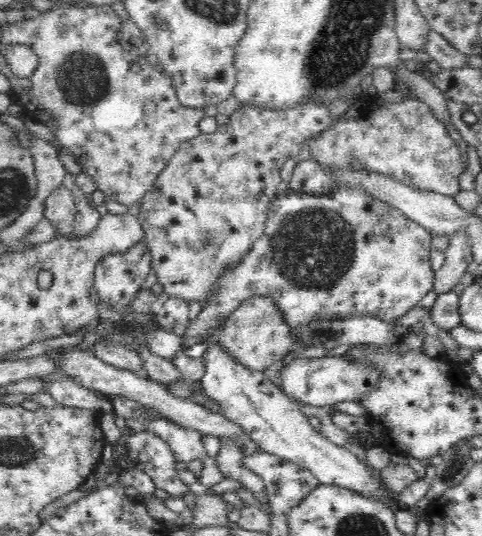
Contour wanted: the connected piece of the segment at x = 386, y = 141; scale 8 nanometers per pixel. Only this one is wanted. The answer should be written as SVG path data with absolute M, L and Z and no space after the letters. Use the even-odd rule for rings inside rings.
M418 99L376 108L372 115L364 115L364 122L358 122L356 119L347 121L341 116L335 125L321 131L317 137L310 140L310 151L319 163L335 164L340 168L351 166L351 159L355 157L364 168L389 174L420 190L446 196L452 196L460 190L458 176L463 172L463 168L458 145L448 135L444 124L434 117L428 105Z

